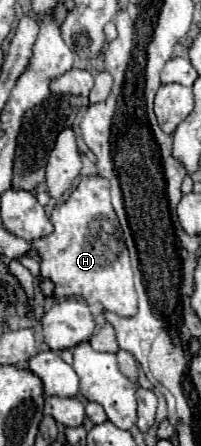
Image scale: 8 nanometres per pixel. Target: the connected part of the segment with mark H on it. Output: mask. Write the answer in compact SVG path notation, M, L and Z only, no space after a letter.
M82 177L64 203L58 203L50 217L54 231L34 241L40 257L40 273L52 279L56 297L82 297L86 303L102 303L106 311L132 317L138 299L132 279L128 249L122 239L118 217L110 203L110 183L106 177Z

